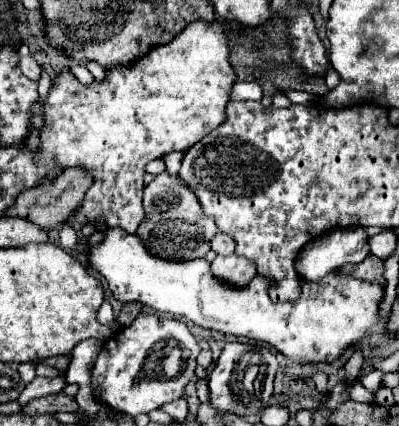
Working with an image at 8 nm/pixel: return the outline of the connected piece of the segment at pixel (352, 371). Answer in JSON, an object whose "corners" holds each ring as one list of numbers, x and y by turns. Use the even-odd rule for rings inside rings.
{"corners":[[360,350,354,352,352,358,346,362,346,378,344,378,346,384,354,384,358,380,358,374,362,370,362,362,364,362,364,358,362,358]]}

